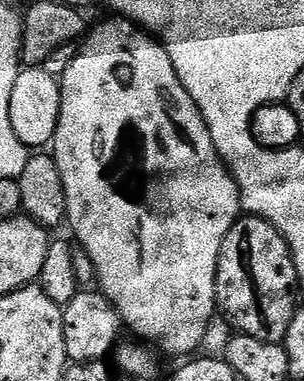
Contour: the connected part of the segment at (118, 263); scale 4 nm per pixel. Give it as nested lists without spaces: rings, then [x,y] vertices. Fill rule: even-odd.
[[[110,18],[87,31],[81,41],[76,58],[72,58],[72,66],[64,70],[60,78],[62,101],[60,102],[60,118],[56,126],[56,134],[52,141],[52,155],[60,170],[60,182],[64,182],[66,195],[66,220],[74,231],[77,243],[92,258],[92,266],[96,266],[97,287],[106,296],[119,318],[127,329],[130,328],[142,340],[147,340],[159,353],[167,352],[170,356],[189,357],[197,353],[202,346],[202,339],[211,321],[215,319],[218,308],[216,294],[216,274],[218,259],[224,238],[228,230],[237,222],[240,215],[238,184],[234,181],[221,156],[212,142],[212,134],[208,134],[208,126],[188,90],[180,82],[176,70],[172,66],[172,58],[168,58],[166,47],[158,43],[149,32],[138,27],[130,20]]]

